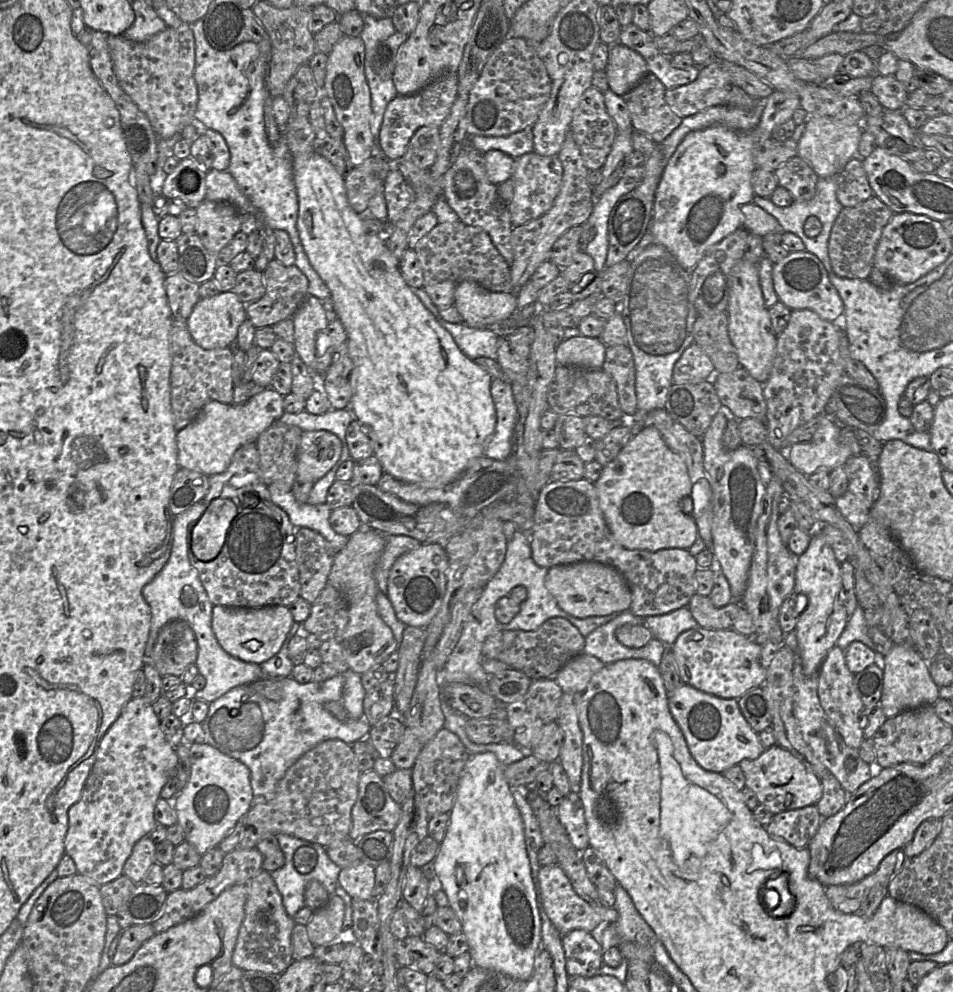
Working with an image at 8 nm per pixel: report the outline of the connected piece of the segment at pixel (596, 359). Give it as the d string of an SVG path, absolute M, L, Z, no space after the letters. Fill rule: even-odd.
M580 335L565 339L556 348L557 364L601 370L606 348L600 338Z

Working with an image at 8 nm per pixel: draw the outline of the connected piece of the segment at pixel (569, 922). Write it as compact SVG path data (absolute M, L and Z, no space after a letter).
M559 865L540 868L538 872L538 894L548 918L563 936L575 929L592 932L617 921L619 914L613 908L593 907L582 899L573 889L572 884Z

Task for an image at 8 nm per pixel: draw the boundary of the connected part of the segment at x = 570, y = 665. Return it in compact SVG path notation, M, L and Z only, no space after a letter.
M581 653L568 661L553 678L563 693L583 693L592 676L605 665L594 656Z

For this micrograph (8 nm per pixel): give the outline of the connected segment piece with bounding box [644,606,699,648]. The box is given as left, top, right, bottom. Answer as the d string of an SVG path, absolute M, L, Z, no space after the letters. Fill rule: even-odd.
M688 606L667 614L645 617L644 625L652 632L655 638L668 648L674 644L682 632L699 626Z

